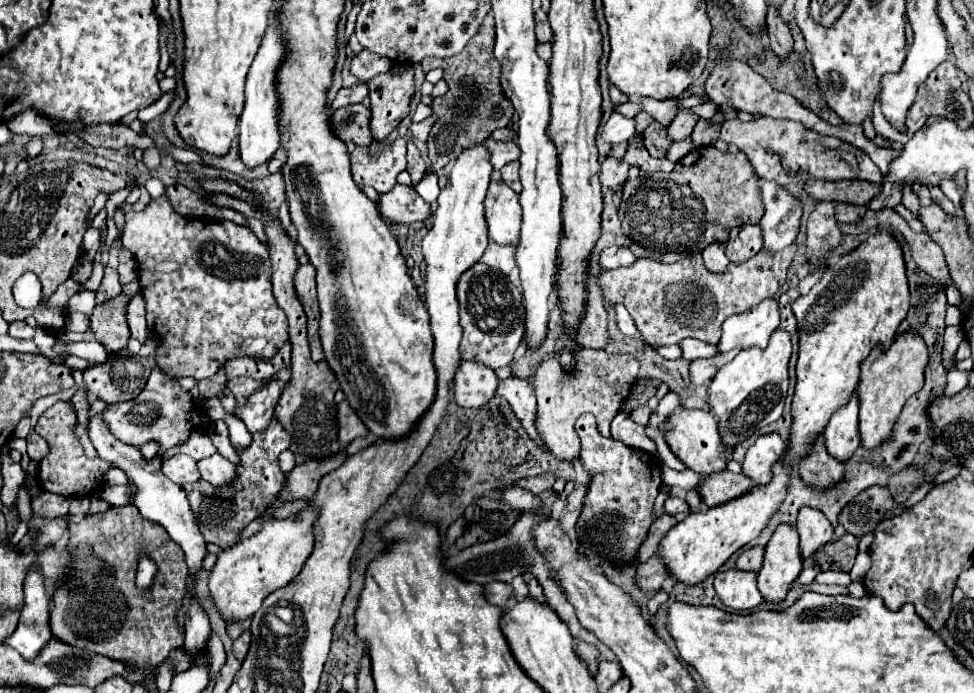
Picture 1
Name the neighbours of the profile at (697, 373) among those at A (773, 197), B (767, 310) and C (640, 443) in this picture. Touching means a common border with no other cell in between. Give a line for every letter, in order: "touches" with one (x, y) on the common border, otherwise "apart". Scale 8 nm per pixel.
A: apart
B: touches (728, 350)
C: apart

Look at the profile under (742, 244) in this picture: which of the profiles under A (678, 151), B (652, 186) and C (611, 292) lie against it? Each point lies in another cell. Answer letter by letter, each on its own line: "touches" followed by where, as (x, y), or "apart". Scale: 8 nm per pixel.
A: apart
B: touches (740, 225)
C: touches (747, 258)

